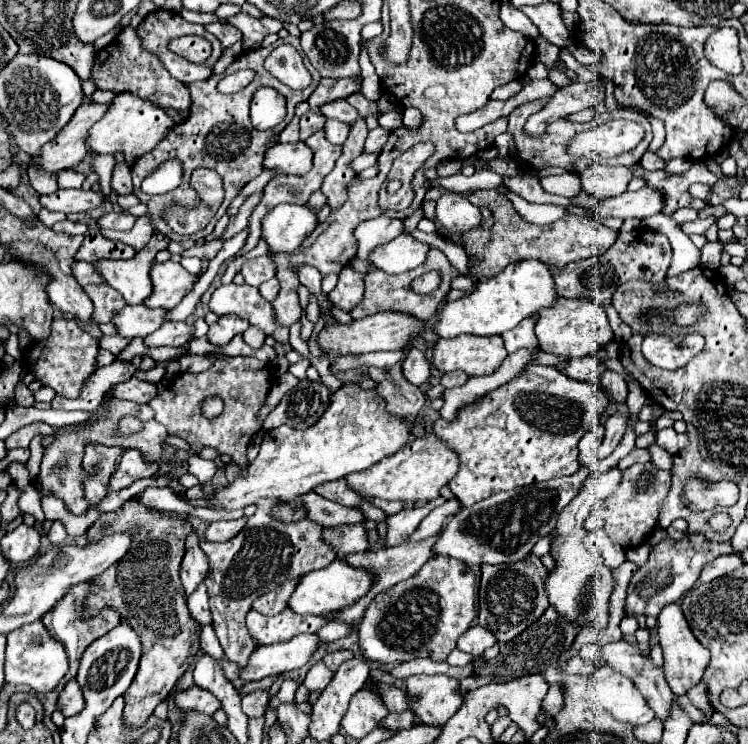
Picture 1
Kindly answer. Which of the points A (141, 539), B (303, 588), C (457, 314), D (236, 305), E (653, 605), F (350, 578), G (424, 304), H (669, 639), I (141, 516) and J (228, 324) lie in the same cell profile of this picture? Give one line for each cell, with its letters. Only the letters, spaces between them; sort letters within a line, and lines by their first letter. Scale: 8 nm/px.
A I
B F
C
D
E
G
H
J

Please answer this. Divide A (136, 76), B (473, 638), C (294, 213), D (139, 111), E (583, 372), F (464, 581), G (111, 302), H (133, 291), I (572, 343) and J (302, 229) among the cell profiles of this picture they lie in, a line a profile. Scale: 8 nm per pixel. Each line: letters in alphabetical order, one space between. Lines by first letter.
A
B
C J
D
E
F
G
H
I

